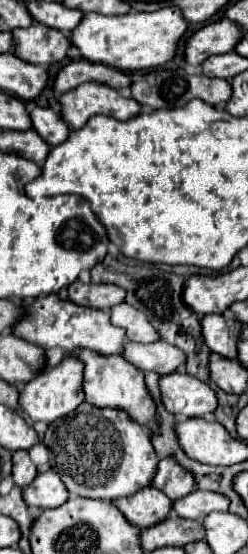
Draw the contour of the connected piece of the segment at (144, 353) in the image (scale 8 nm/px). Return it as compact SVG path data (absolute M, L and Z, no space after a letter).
M164 340L154 344L126 342L124 358L132 362L136 368L140 368L142 372L156 372L160 376L172 374L186 364L186 354Z

